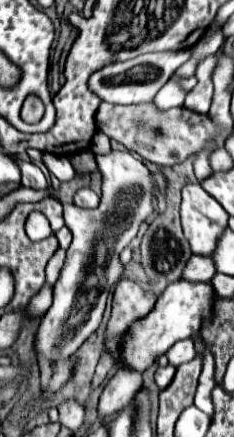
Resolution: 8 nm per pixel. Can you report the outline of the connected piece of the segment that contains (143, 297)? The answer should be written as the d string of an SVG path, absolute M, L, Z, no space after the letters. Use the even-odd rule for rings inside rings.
M119 280L113 292L113 312L107 328L107 336L125 332L135 320L147 316L155 306L153 294L145 294L143 288L133 280Z

